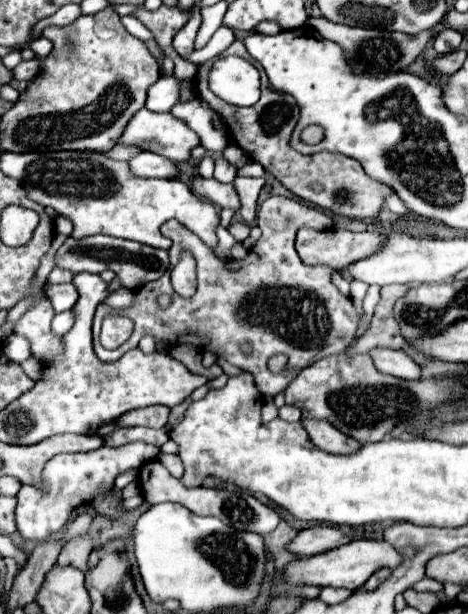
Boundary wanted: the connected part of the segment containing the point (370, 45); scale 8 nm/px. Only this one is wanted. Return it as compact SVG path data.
M308 18L308 24L312 28L316 28L322 34L322 38L332 40L338 46L342 46L342 50L350 62L350 68L354 72L366 72L366 74L378 74L378 72L390 74L390 72L408 70L408 66L416 60L416 56L422 54L428 40L434 36L432 30L424 30L420 34L404 34L404 32L388 32L388 30L334 24L326 18Z

